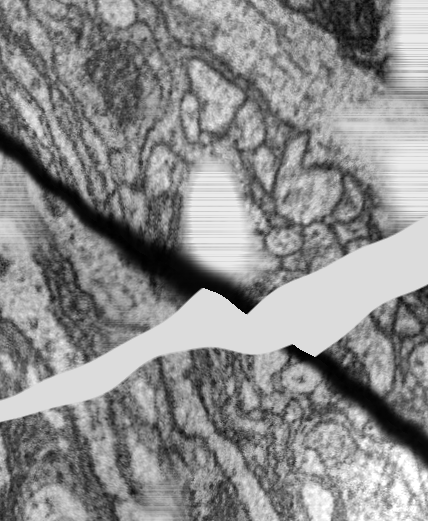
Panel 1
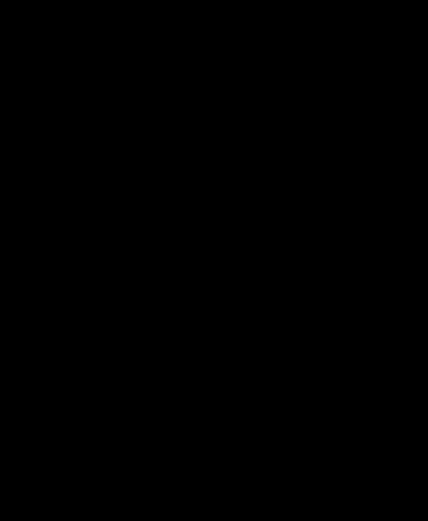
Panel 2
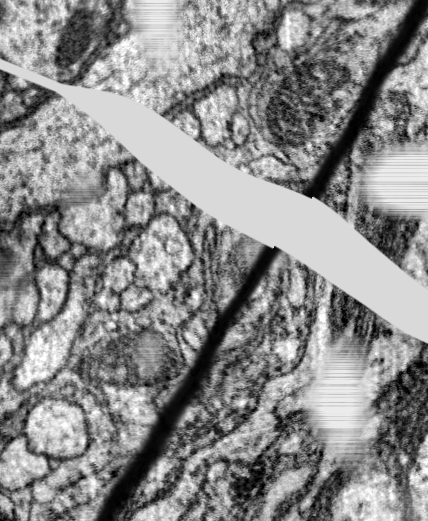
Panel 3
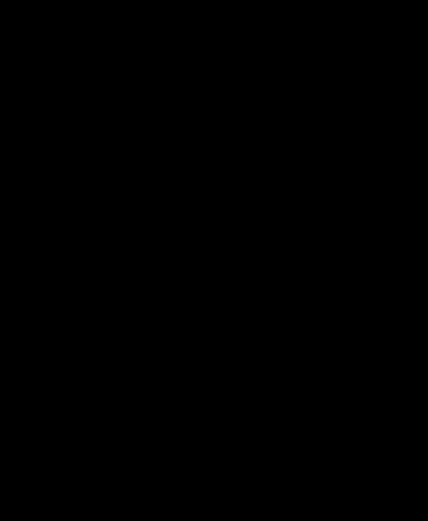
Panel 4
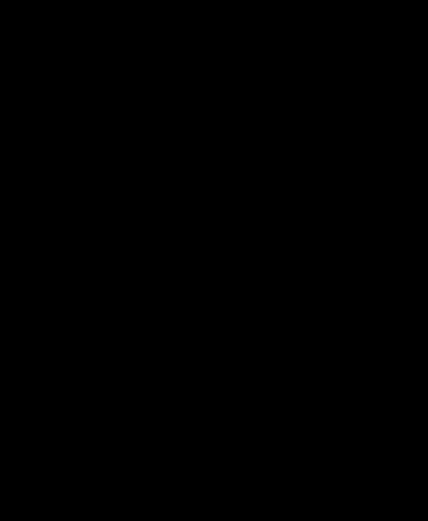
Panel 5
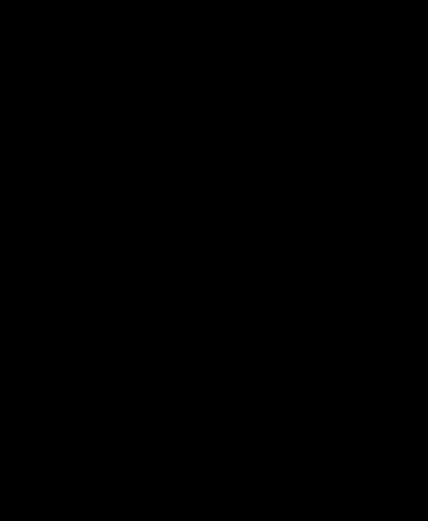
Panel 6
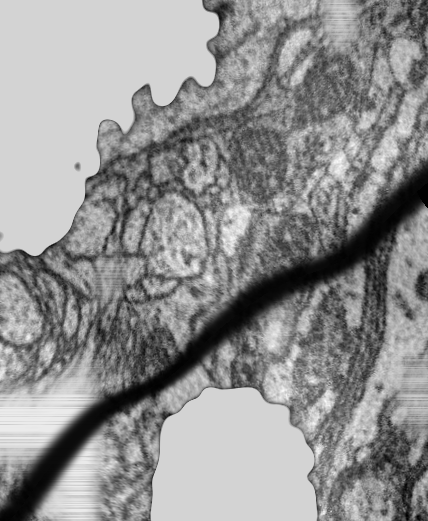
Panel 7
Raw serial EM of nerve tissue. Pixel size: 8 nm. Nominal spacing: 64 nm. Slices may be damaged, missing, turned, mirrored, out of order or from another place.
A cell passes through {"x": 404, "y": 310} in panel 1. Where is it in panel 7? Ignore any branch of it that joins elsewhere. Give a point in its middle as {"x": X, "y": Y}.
{"x": 71, "y": 321}

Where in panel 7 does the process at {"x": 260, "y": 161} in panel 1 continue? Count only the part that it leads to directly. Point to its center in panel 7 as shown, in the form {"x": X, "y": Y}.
{"x": 132, "y": 235}

